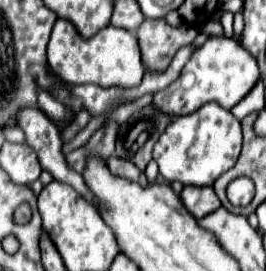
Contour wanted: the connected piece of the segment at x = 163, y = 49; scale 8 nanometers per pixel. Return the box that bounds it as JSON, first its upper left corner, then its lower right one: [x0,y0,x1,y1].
[137,19,199,71]

